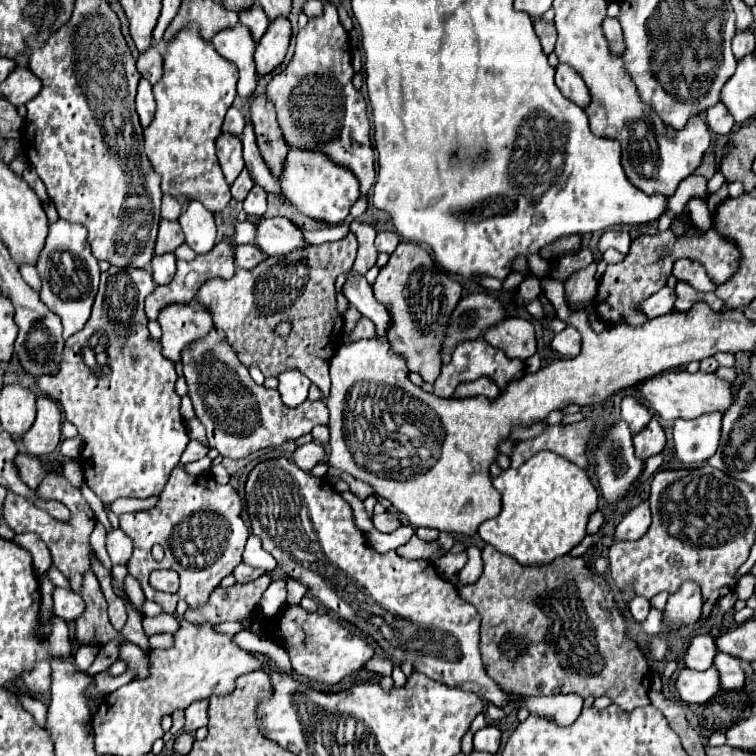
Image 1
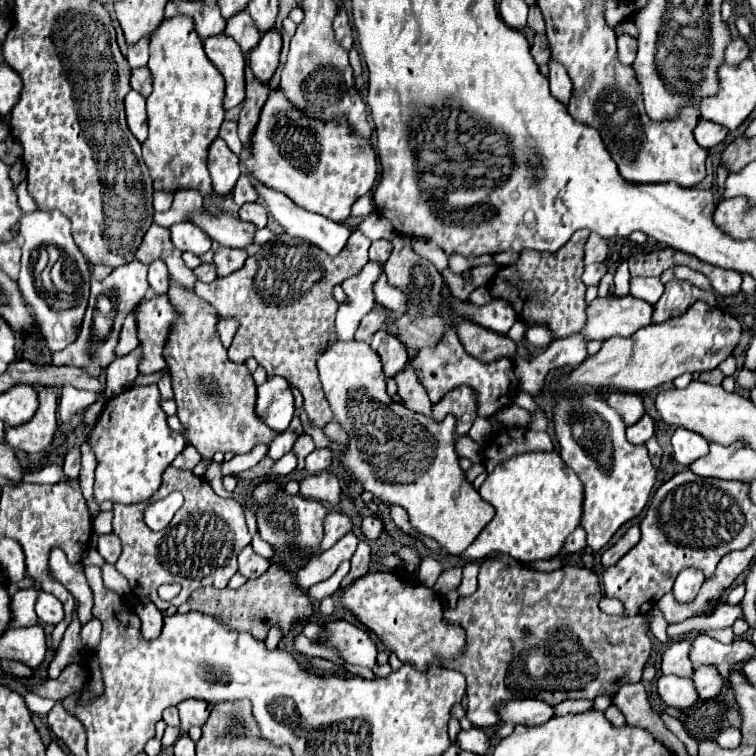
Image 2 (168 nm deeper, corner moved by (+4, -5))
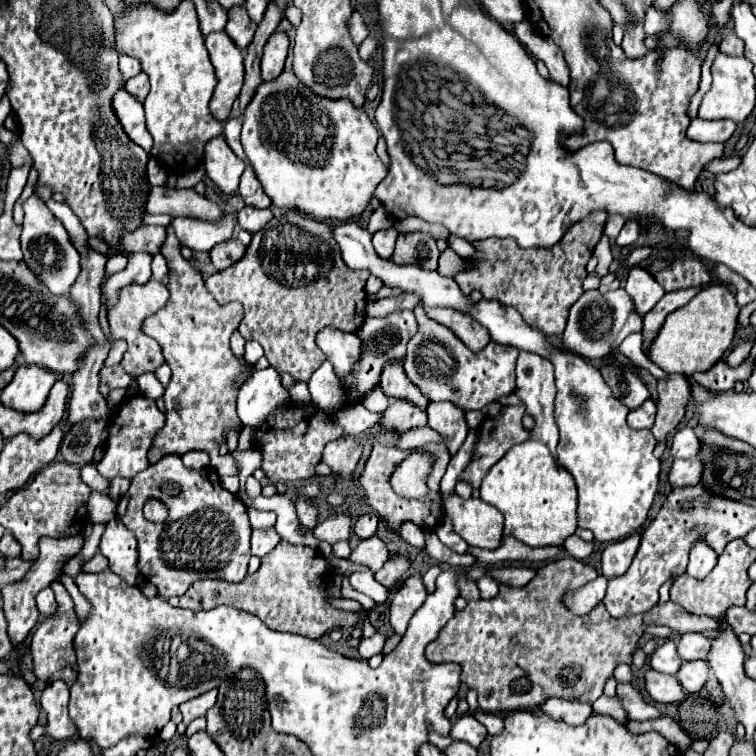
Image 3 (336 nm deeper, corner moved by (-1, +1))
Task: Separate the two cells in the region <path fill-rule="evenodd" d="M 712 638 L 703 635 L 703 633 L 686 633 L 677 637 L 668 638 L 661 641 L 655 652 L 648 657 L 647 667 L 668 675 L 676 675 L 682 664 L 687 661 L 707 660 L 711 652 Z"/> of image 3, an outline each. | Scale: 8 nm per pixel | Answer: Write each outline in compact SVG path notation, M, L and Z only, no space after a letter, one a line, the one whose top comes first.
M686 633L675 637L679 657L682 661L707 660L711 652L712 638L703 633Z
M675 637L661 641L655 652L648 657L647 667L668 675L676 675L682 669L682 657L679 657Z

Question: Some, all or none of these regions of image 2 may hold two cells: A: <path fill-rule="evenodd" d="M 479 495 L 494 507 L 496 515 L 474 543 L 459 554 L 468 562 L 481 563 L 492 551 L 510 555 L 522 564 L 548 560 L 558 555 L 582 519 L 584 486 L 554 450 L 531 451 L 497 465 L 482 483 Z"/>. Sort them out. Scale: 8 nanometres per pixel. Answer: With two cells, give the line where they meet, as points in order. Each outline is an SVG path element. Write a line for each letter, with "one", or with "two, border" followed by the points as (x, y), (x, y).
A: one

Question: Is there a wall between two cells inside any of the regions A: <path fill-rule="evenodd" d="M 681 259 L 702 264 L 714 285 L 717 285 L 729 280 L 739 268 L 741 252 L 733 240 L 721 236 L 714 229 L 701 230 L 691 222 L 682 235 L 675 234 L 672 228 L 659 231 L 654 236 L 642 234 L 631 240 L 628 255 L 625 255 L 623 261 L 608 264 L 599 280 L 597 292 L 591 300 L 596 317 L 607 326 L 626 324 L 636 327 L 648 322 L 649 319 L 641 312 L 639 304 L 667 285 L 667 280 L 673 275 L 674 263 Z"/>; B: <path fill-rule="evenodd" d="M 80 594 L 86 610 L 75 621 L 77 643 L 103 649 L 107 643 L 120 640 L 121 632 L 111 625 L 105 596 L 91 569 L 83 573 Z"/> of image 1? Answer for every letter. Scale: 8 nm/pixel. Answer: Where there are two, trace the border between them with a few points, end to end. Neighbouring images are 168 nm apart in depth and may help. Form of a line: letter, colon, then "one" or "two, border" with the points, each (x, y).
A: one
B: one

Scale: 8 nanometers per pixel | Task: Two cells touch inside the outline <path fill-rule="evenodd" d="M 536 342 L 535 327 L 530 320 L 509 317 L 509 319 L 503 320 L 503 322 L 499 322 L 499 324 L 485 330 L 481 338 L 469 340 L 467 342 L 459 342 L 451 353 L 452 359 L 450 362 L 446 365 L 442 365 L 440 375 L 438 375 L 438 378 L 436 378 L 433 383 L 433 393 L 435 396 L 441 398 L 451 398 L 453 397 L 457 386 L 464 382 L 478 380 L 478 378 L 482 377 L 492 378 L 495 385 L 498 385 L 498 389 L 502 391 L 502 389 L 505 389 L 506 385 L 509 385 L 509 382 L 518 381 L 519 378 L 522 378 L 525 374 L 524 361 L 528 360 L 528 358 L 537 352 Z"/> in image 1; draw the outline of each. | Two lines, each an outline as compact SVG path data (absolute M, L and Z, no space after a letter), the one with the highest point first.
M509 317L485 330L481 338L504 351L509 358L526 361L537 352L535 327L524 318Z
M482 338L459 342L451 354L452 359L448 364L442 365L440 375L433 383L433 393L441 398L453 397L457 386L482 377L492 378L498 389L502 391L509 382L518 381L525 374L524 361L519 358L509 358L504 351L491 346Z

